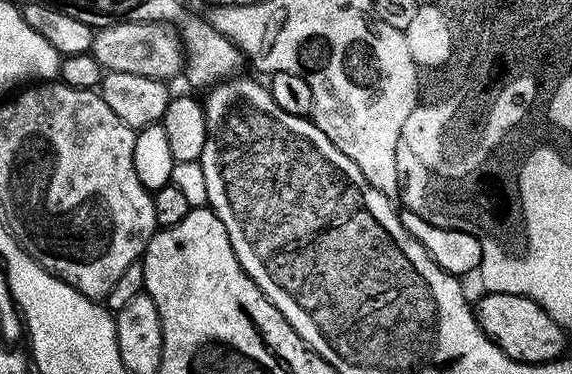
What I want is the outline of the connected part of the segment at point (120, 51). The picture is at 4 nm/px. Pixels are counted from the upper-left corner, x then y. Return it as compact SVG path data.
M114 22L110 26L101 26L92 35L90 53L98 60L101 71L134 72L134 76L150 76L161 80L169 80L176 73L181 73L186 62L182 43L175 29L158 22Z

